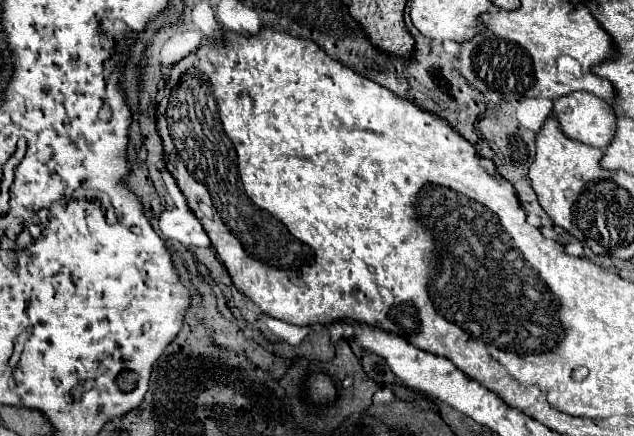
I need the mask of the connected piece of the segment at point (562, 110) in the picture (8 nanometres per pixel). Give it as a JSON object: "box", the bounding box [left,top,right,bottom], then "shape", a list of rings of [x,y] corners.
{"box":[552,92,616,148],"shape":[[[574,92],[554,100],[552,114],[560,120],[566,136],[596,148],[606,148],[616,134],[614,110],[608,102],[588,92]]]}

